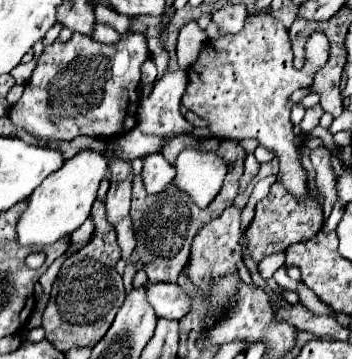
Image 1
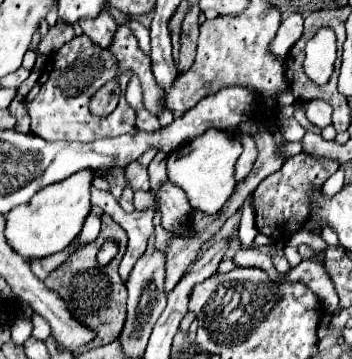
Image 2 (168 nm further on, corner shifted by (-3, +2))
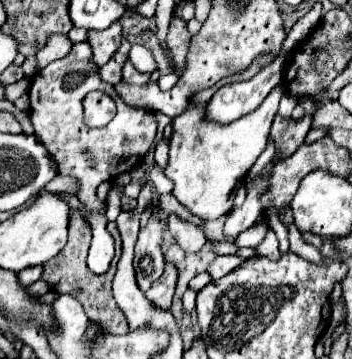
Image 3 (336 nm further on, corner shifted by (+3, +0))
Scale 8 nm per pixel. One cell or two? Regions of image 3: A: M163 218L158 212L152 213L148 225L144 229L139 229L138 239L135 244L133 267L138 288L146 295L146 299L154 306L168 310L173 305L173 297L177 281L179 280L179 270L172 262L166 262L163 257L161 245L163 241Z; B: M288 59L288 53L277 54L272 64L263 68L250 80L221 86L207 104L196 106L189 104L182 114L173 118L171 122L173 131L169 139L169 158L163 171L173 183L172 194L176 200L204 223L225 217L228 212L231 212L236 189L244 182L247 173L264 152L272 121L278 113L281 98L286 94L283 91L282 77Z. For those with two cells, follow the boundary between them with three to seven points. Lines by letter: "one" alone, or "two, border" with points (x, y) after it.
A: two, border (166, 262), (163, 272), (144, 292)
B: two, border (281, 83), (278, 83), (252, 111), (228, 123), (207, 119), (202, 114), (205, 105)

